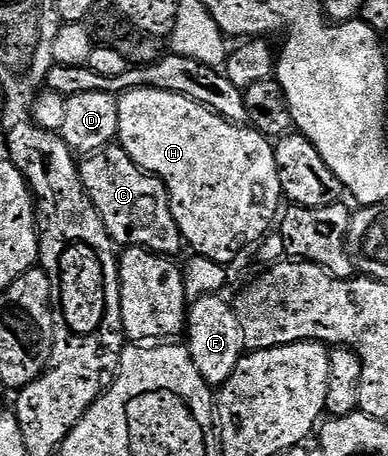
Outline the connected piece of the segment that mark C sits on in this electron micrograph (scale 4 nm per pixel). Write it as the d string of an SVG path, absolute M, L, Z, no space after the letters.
M112 144L106 150L88 154L78 165L85 192L111 233L111 239L120 247L144 246L164 256L175 256L179 249L184 249L183 233L177 228L177 220L173 220L166 184L141 169L122 146Z

